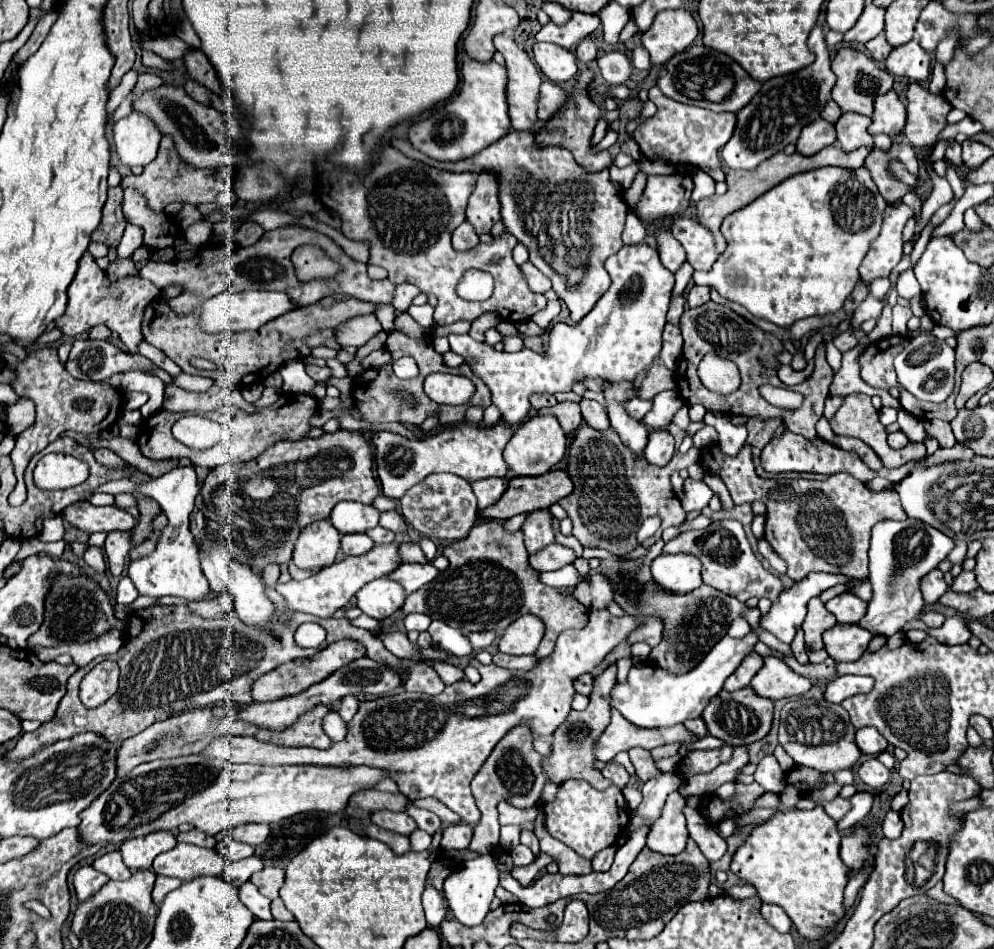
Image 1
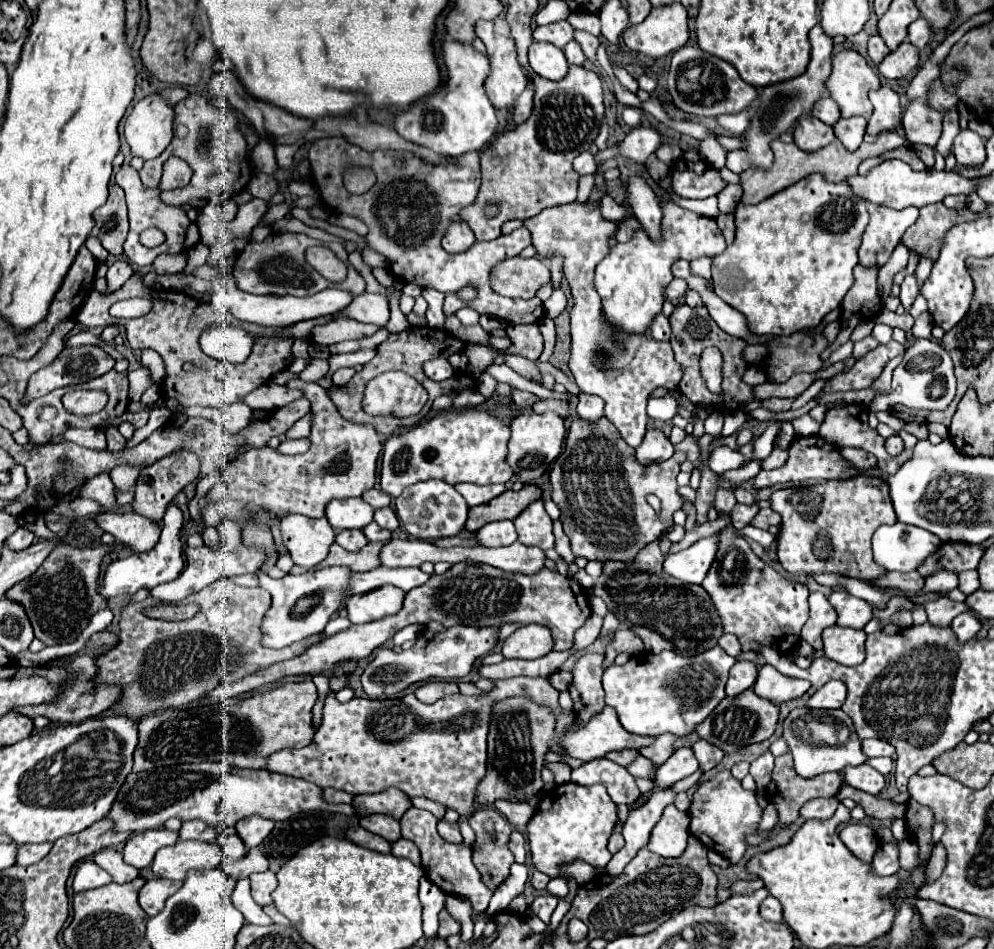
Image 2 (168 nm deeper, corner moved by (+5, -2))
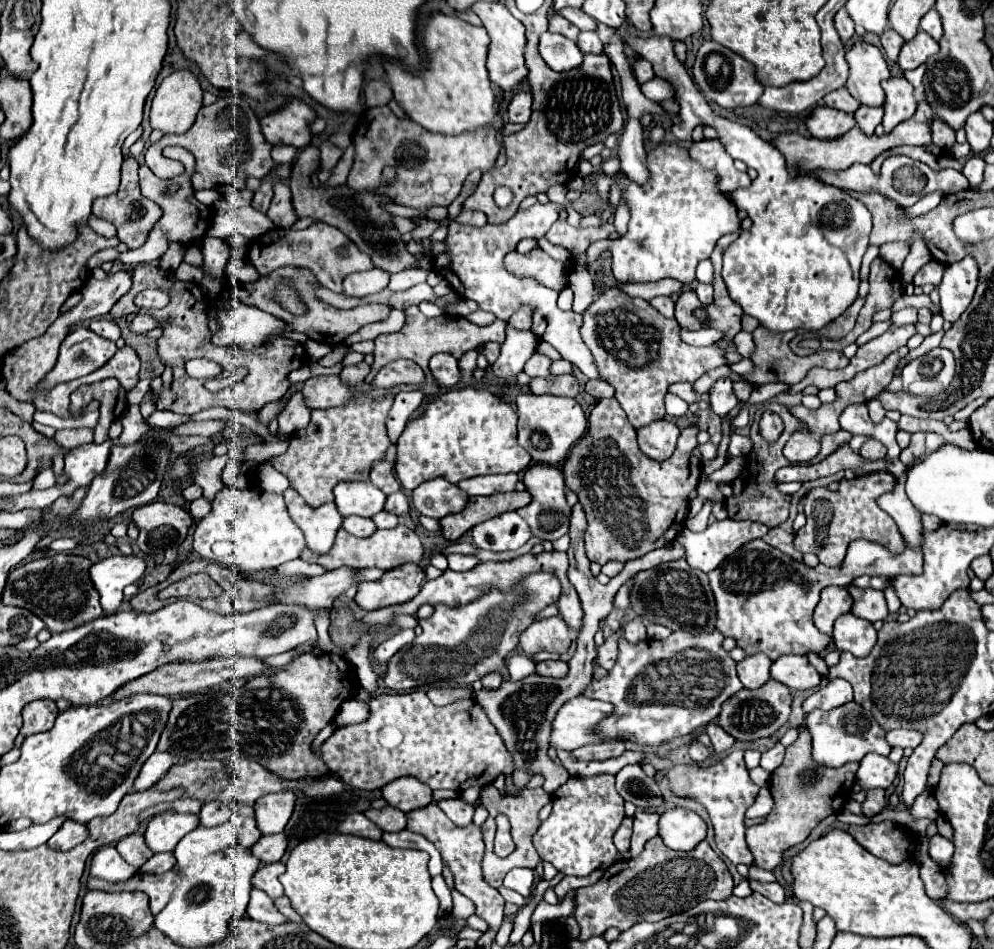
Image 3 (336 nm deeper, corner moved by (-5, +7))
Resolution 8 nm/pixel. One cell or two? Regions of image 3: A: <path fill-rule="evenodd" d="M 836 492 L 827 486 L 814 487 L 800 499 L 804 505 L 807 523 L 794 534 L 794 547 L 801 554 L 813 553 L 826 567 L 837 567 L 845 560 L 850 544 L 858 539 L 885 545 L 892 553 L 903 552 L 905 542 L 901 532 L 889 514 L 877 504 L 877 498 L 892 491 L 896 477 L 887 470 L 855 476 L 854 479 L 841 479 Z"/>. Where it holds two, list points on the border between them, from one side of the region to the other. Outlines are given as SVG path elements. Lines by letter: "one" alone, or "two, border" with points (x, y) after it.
A: one

